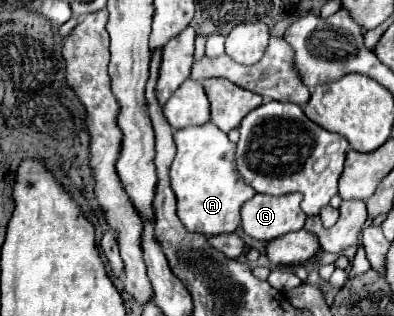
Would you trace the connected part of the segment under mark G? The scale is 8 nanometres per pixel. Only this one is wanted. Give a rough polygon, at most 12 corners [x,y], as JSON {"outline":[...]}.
{"outline":[[256,194],[242,228],[268,242],[302,230],[300,194]]}

